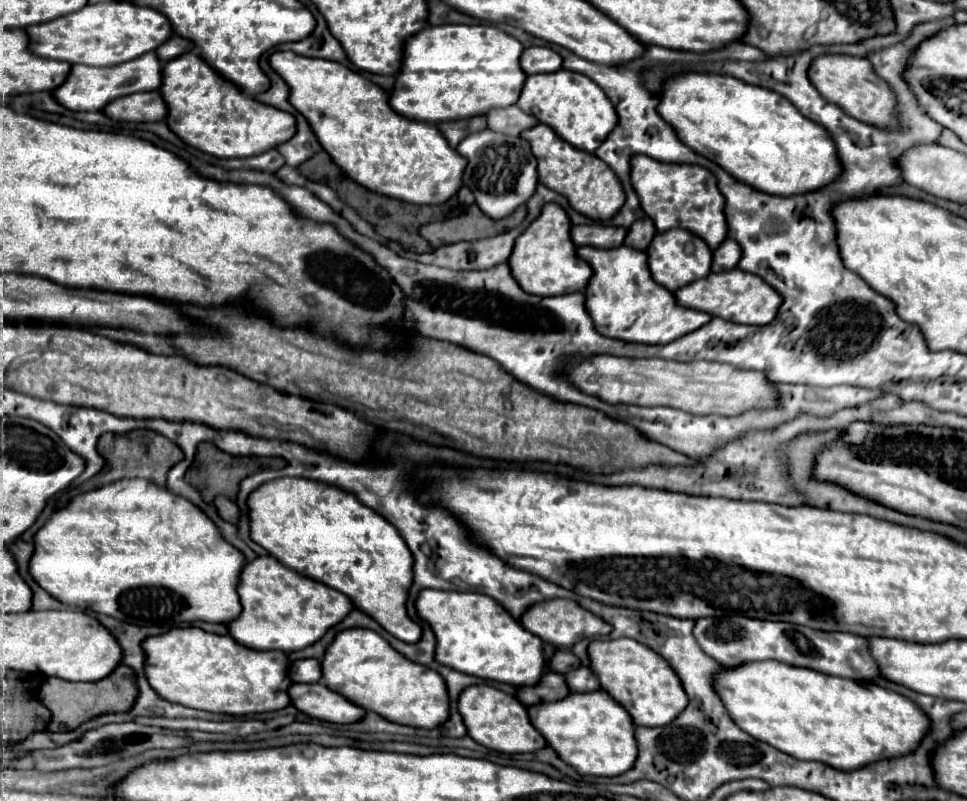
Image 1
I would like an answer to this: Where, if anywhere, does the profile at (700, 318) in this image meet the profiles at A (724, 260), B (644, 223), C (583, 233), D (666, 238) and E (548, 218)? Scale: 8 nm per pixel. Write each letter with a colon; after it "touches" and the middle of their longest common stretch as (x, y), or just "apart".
A: apart
B: touches (633, 248)
C: touches (599, 247)
D: touches (652, 277)
E: touches (588, 264)

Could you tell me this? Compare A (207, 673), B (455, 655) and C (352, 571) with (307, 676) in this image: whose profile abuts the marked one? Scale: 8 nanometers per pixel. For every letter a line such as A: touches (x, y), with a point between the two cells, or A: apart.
A: touches (288, 673)
B: apart
C: apart

